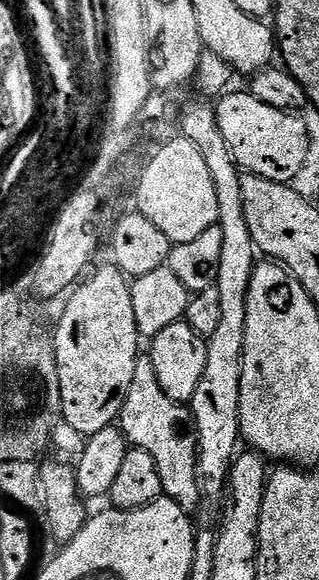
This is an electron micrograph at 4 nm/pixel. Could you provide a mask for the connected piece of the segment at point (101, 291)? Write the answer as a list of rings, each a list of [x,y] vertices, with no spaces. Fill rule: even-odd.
[[[107,267],[98,269],[92,277],[89,275],[67,297],[68,305],[56,324],[54,335],[63,423],[85,438],[119,421],[126,394],[130,394],[134,366],[142,355],[142,337],[134,322],[129,281],[119,268]]]

